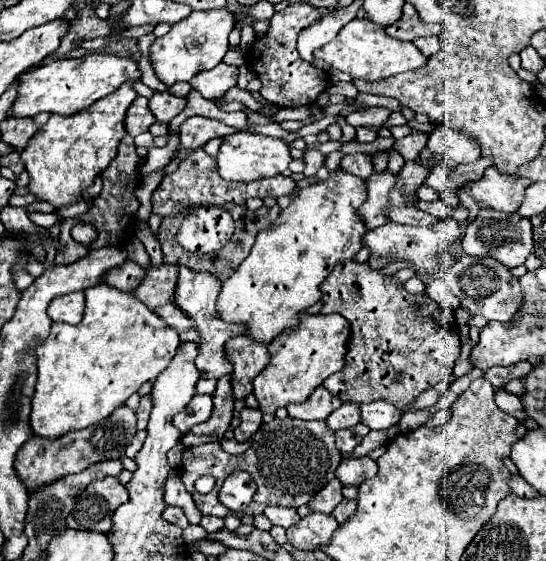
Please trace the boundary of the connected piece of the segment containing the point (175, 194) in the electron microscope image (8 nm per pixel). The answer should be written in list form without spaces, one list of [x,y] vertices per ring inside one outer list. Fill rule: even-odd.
[[[195,149],[189,153],[187,159],[183,159],[179,163],[179,169],[165,175],[165,179],[161,181],[161,185],[153,191],[153,213],[161,215],[161,217],[173,217],[177,213],[183,213],[189,207],[199,207],[199,203],[213,203],[213,205],[227,205],[227,203],[237,203],[243,205],[247,197],[255,197],[255,195],[263,195],[265,191],[271,193],[273,197],[281,197],[281,195],[291,195],[295,189],[293,179],[287,179],[283,175],[273,179],[273,189],[271,189],[271,179],[259,181],[259,183],[227,183],[225,179],[219,179],[219,173],[215,171],[215,161],[213,157],[209,157],[203,149]]]

